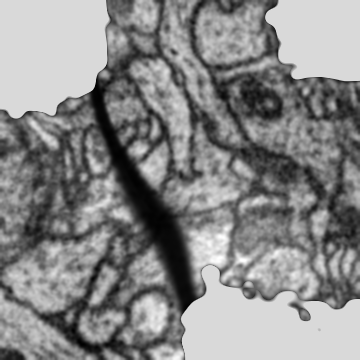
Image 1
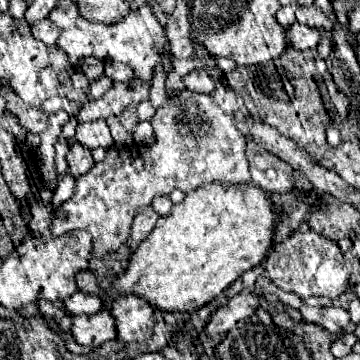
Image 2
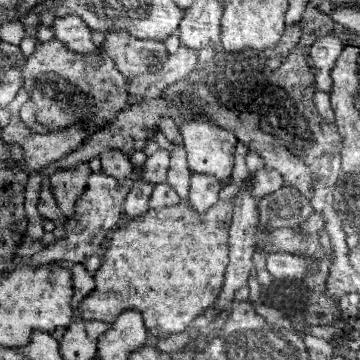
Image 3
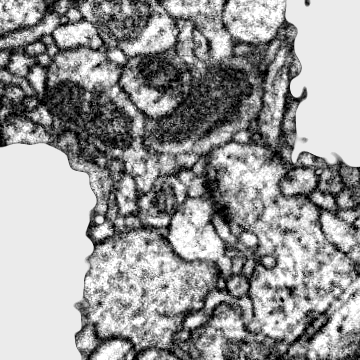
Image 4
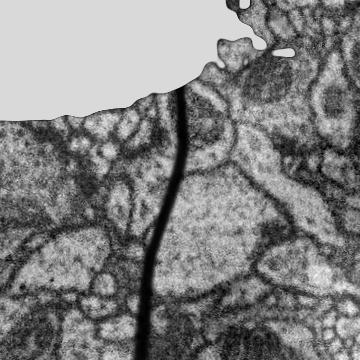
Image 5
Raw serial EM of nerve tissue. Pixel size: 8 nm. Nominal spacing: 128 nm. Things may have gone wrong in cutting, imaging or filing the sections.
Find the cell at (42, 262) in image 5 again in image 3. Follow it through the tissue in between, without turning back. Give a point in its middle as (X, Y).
(32, 299)

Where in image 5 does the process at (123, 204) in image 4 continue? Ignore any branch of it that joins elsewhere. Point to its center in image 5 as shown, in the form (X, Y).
(102, 126)

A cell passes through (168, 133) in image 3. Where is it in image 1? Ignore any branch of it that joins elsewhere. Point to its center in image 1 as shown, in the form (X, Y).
(121, 106)

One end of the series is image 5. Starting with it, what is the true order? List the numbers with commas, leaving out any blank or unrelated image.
5, 2, 1, 3, 4

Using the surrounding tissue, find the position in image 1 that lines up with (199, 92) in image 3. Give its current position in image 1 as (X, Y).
(185, 100)

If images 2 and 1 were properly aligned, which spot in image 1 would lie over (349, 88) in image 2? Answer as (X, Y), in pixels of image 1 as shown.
(338, 94)

